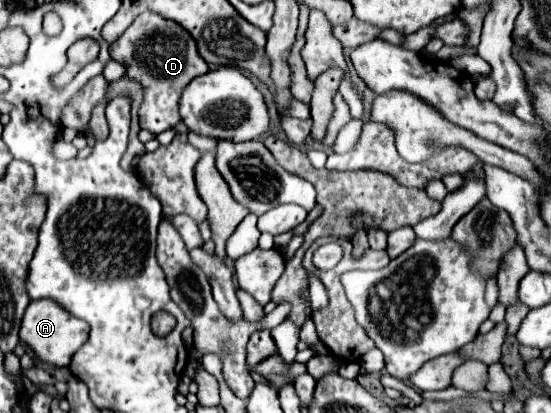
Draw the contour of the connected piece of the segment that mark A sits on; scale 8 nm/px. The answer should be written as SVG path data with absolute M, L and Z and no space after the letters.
M31 300L29 308L25 310L25 316L23 316L19 336L21 336L21 342L27 344L37 354L37 358L41 358L43 362L49 362L57 368L65 368L65 366L69 366L73 354L87 340L89 324L85 320L75 318L73 314L69 314L65 308L61 308L53 300Z

